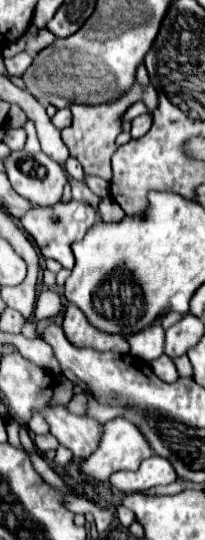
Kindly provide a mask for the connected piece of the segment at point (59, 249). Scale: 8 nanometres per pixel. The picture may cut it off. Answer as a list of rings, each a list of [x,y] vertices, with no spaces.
[[[70,200],[70,202],[58,202],[54,206],[38,206],[32,212],[28,212],[20,222],[22,222],[24,230],[36,240],[44,258],[54,258],[64,268],[70,270],[74,266],[74,254],[72,254],[70,246],[72,246],[72,242],[82,240],[84,234],[92,228],[94,210],[86,202]]]

